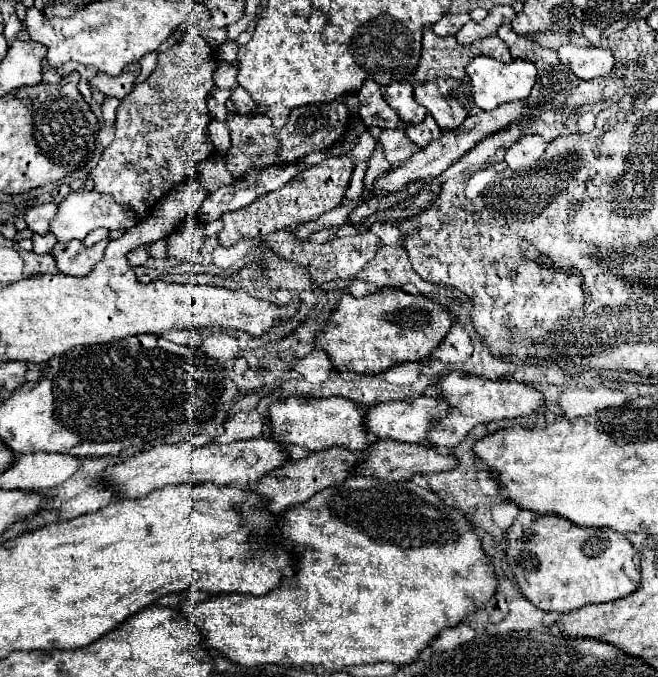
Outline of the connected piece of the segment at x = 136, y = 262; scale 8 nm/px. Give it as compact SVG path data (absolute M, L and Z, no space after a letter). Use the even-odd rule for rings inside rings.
M145 245L145 247L133 249L133 251L127 255L127 261L129 261L131 267L139 267L139 265L143 265L143 263L147 261L147 257L149 257L149 251L147 251L147 245Z

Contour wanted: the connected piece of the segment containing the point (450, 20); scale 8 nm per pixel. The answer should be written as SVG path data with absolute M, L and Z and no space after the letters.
M465 13L465 15L445 15L441 21L437 21L433 25L433 33L439 35L439 37L449 37L449 35L455 35L471 17Z

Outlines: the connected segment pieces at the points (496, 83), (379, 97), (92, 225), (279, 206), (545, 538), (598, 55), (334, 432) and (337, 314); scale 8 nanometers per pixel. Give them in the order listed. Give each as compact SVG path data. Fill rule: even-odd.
M475 57L471 59L471 63L467 65L467 75L471 79L471 89L473 89L473 99L475 105L483 111L491 111L495 107L499 107L501 103L509 103L509 101L519 101L519 99L527 99L533 85L535 85L535 77L537 77L537 69L531 61L511 61L511 63L501 63L493 57Z
M365 81L357 97L359 97L359 117L365 123L365 127L395 129L399 125L399 115L385 103L381 85L377 85L375 81Z
M71 191L61 203L59 203L59 209L57 209L57 217L51 221L51 233L57 237L59 243L69 243L73 239L77 241L83 241L93 229L129 229L137 223L137 217L135 213L125 207L125 205L119 205L117 201L113 201L113 197L109 195L101 195L101 193L95 193L95 191Z
M329 157L323 163L301 171L293 181L283 185L279 191L259 197L253 205L245 207L245 209L239 209L235 213L225 213L221 217L225 227L219 233L219 243L223 247L231 247L241 239L255 239L255 237L261 239L279 229L293 227L293 225L299 225L305 221L315 221L325 211L341 205L345 191L349 187L351 173L353 173L353 163L349 157Z
M519 511L513 525L507 529L507 547L505 557L509 569L513 573L513 581L517 583L523 597L527 597L541 611L569 613L573 609L591 605L591 603L607 603L625 597L637 589L637 567L633 563L633 547L625 535L615 533L611 529L589 529L577 527L567 519L557 515L537 515L529 511Z
M565 43L557 49L559 59L579 79L591 81L591 77L603 77L613 69L613 53L601 47L571 47Z
M289 397L285 401L273 401L267 409L267 421L271 425L271 439L285 445L299 445L309 451L329 449L339 445L349 451L365 451L367 431L363 427L365 409L357 407L357 403L345 397L327 397L327 399L311 399L311 397Z
M381 287L367 297L355 299L343 295L335 305L333 313L325 321L319 337L315 339L317 349L325 351L337 371L355 371L363 375L377 375L391 365L405 361L421 361L443 341L453 325L453 317L435 301L423 295L409 295L395 287ZM355 311L361 315L361 331L365 335L355 337Z

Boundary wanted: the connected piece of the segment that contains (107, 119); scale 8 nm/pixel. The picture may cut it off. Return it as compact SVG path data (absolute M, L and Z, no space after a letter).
M106 97L105 103L103 103L101 111L103 117L103 123L105 126L112 126L115 123L116 111L119 106L120 100L114 97Z

